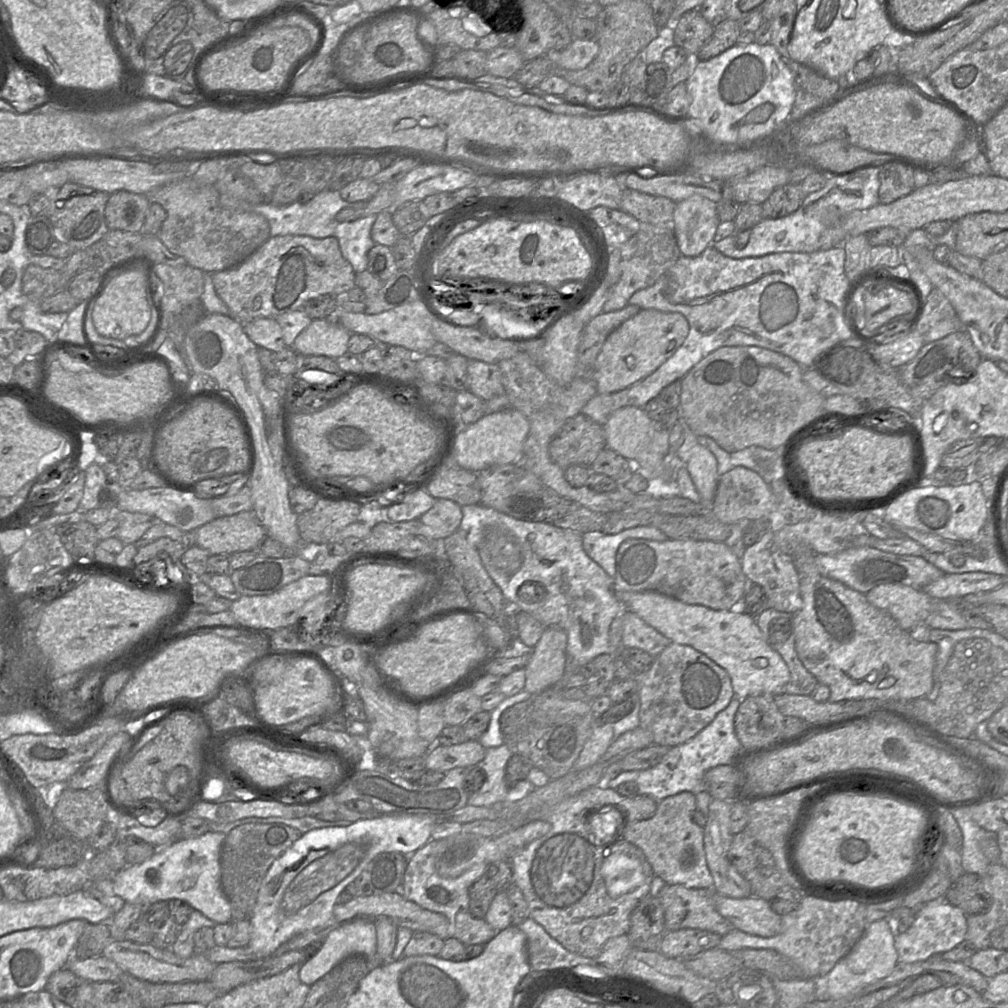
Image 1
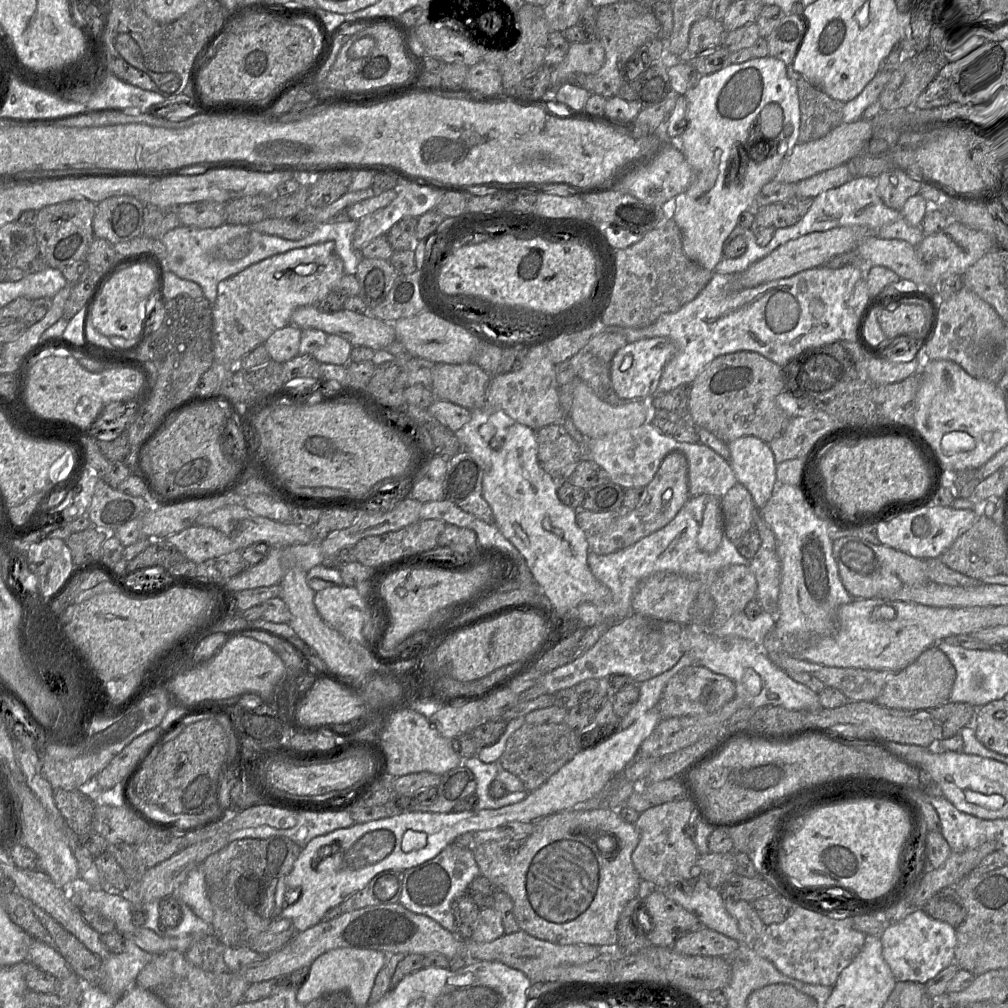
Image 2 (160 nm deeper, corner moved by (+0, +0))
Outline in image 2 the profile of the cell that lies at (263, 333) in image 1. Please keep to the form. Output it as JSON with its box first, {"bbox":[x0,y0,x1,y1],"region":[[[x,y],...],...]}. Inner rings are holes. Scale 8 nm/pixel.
{"bbox":[264,325,302,363],"region":[[[287,325],[277,329],[264,342],[272,361],[284,363],[299,354],[299,345],[302,330]]]}

